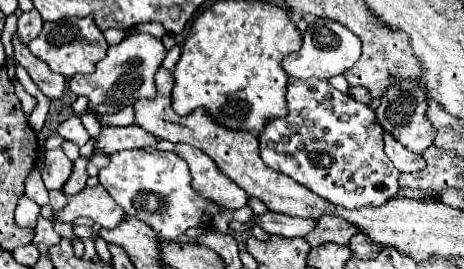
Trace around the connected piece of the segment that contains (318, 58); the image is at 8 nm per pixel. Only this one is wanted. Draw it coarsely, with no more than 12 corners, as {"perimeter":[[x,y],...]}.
{"perimeter":[[318,18],[282,60],[290,80],[330,80],[360,58],[346,26]]}

